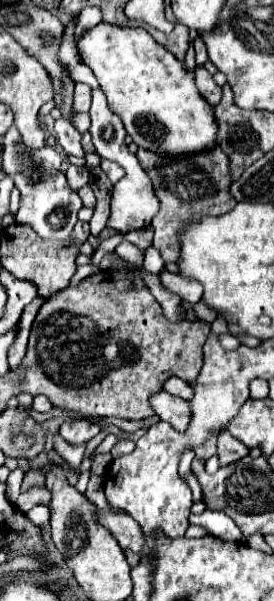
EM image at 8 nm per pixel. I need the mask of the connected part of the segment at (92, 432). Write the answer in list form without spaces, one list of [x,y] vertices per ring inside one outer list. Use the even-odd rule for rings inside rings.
[[[72,419],[72,421],[64,421],[60,425],[60,435],[70,445],[82,445],[88,439],[96,437],[100,431],[102,431],[100,425],[96,425],[96,423],[88,421],[88,419]]]

